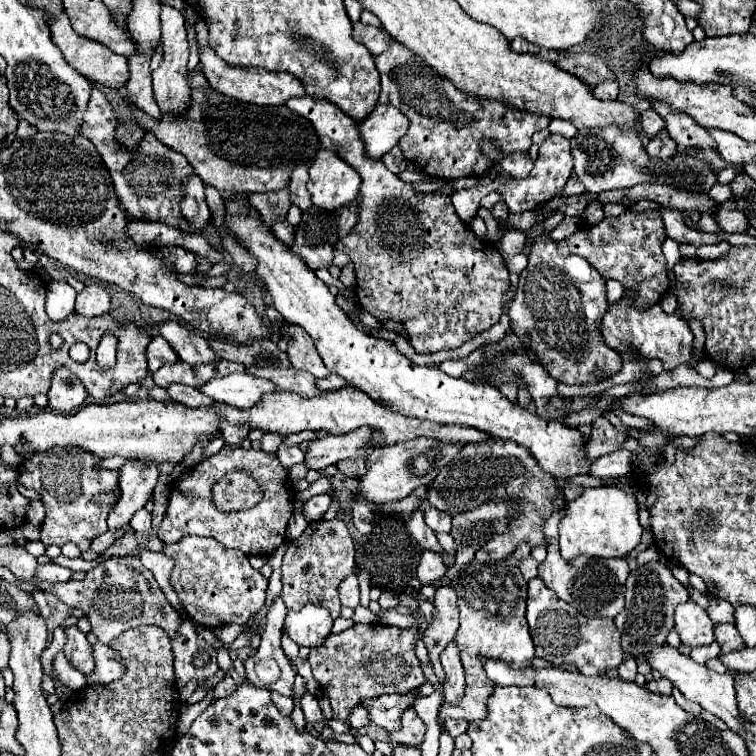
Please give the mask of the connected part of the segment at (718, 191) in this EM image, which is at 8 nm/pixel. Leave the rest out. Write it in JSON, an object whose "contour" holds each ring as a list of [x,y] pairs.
{"contour":[[[715,185],[713,186],[713,190],[708,192],[708,195],[710,198],[713,198],[715,202],[725,202],[725,200],[733,198],[731,192],[733,192],[733,190],[731,190],[728,185],[721,185],[720,188],[718,188],[718,185]]]}

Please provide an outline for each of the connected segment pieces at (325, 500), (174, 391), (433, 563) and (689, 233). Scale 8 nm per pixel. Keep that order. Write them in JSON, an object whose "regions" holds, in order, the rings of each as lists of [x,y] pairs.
{"regions":[[[[319,494],[319,496],[313,496],[311,500],[307,500],[303,506],[301,506],[301,514],[305,516],[307,522],[317,522],[325,516],[327,508],[331,504],[331,496],[327,494]]],[[[185,384],[167,386],[167,392],[169,392],[171,400],[183,402],[183,404],[187,404],[191,408],[195,408],[195,406],[209,406],[209,402],[211,402],[211,398],[201,394],[197,388],[191,388],[191,386],[185,386]]],[[[431,550],[423,552],[421,562],[417,566],[417,580],[421,582],[421,586],[433,584],[437,580],[441,580],[447,574],[447,566],[443,564],[441,554],[435,554]]],[[[661,208],[659,210],[661,216],[663,216],[663,222],[665,222],[665,230],[667,230],[667,236],[677,240],[679,244],[693,244],[693,246],[703,246],[703,244],[717,244],[721,240],[727,240],[731,244],[739,244],[739,236],[737,234],[709,234],[709,232],[699,232],[699,230],[693,230],[685,224],[683,220],[683,214],[679,210],[669,210],[669,208]]]]}

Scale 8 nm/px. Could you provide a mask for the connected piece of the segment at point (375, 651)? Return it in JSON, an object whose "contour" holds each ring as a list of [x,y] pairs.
{"contour":[[[421,622],[409,628],[385,624],[353,624],[341,634],[331,634],[319,648],[311,648],[309,664],[315,680],[331,702],[333,718],[347,722],[351,710],[369,698],[393,692],[411,692],[427,682],[415,656],[417,632]]]}

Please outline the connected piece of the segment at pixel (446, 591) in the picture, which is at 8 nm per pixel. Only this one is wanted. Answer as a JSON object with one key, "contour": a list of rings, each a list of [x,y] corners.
{"contour":[[[456,579],[451,581],[451,584],[443,586],[443,588],[437,588],[435,592],[435,608],[437,608],[437,614],[435,618],[429,622],[425,634],[423,634],[423,640],[425,640],[425,646],[429,650],[429,658],[433,662],[433,670],[435,674],[443,680],[443,668],[441,668],[441,662],[439,662],[439,654],[445,650],[445,646],[449,642],[453,642],[455,638],[455,632],[457,632],[457,626],[459,626],[459,610],[457,610],[457,595],[453,586]]]}

